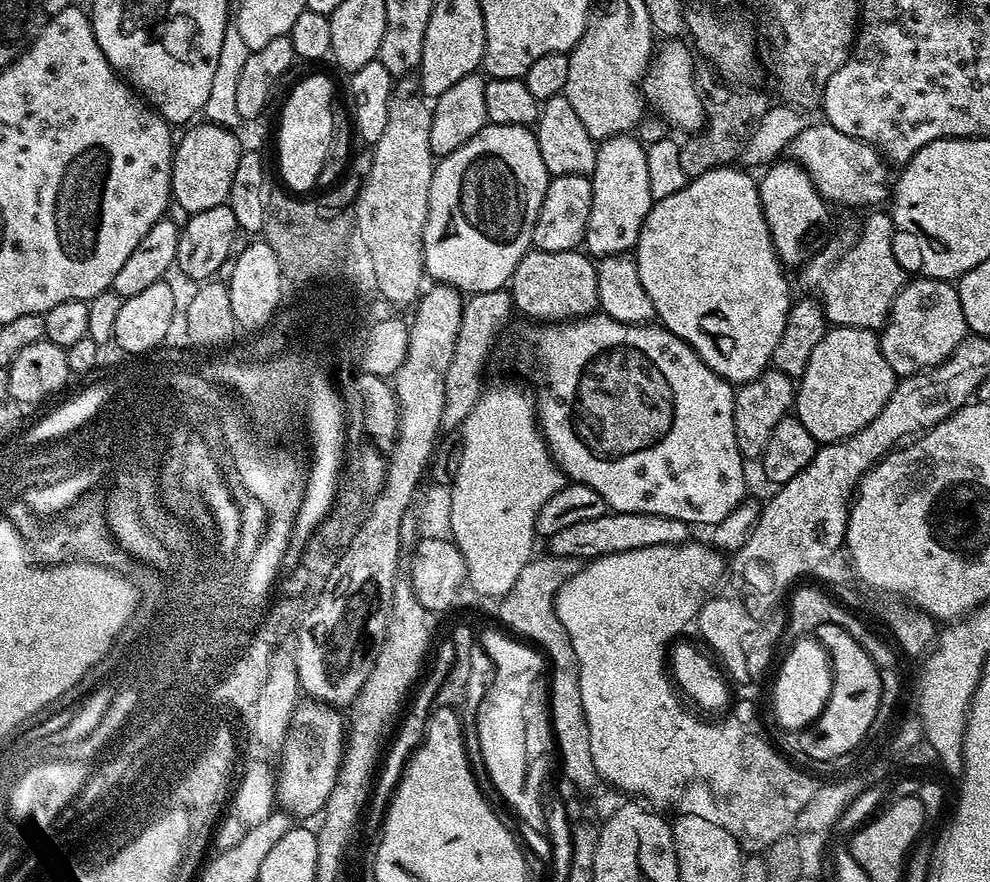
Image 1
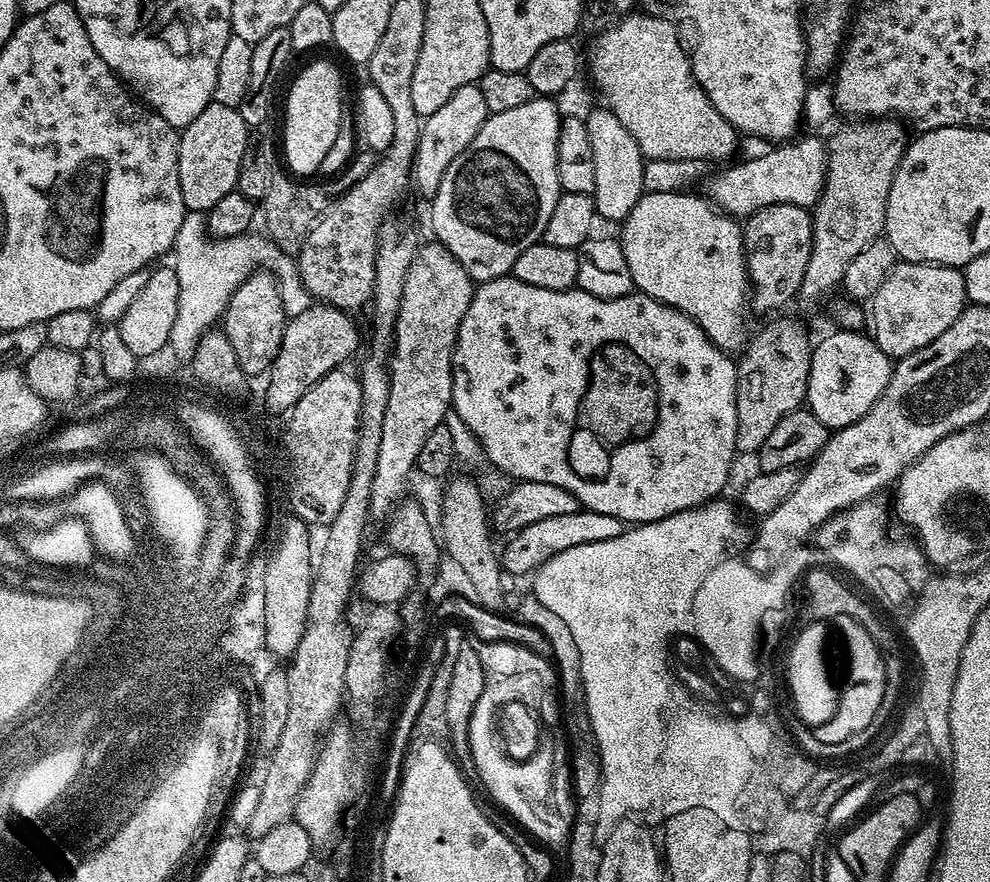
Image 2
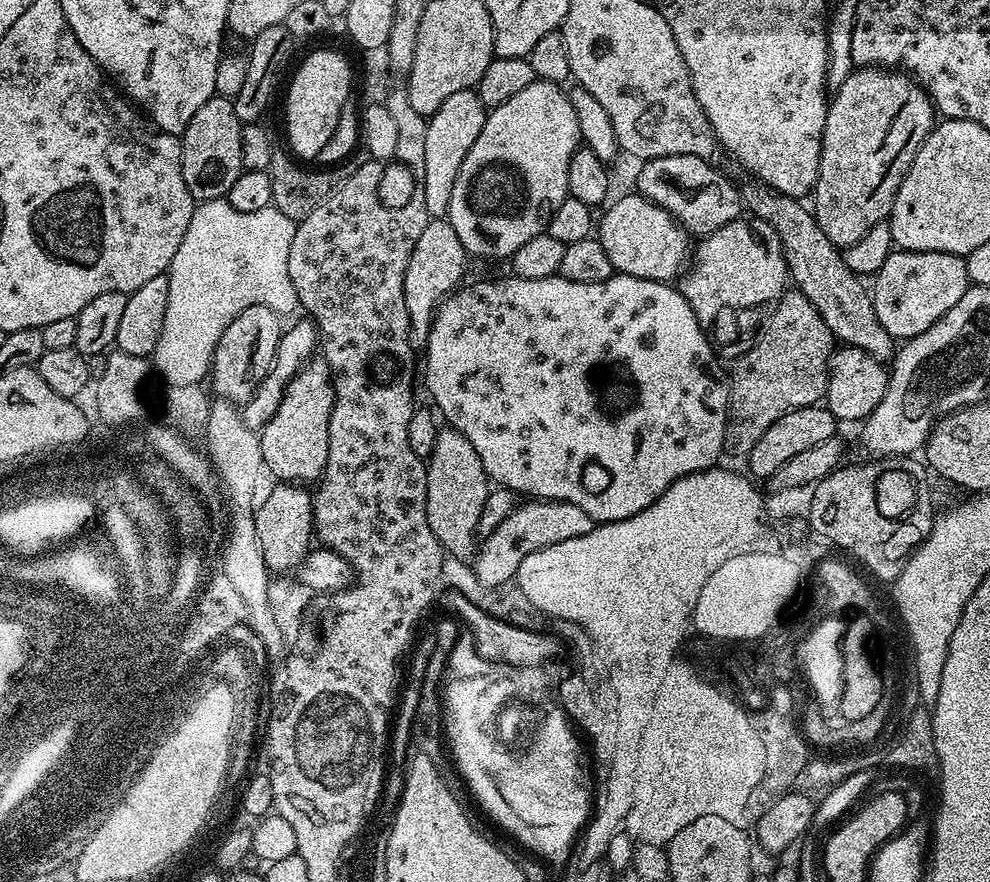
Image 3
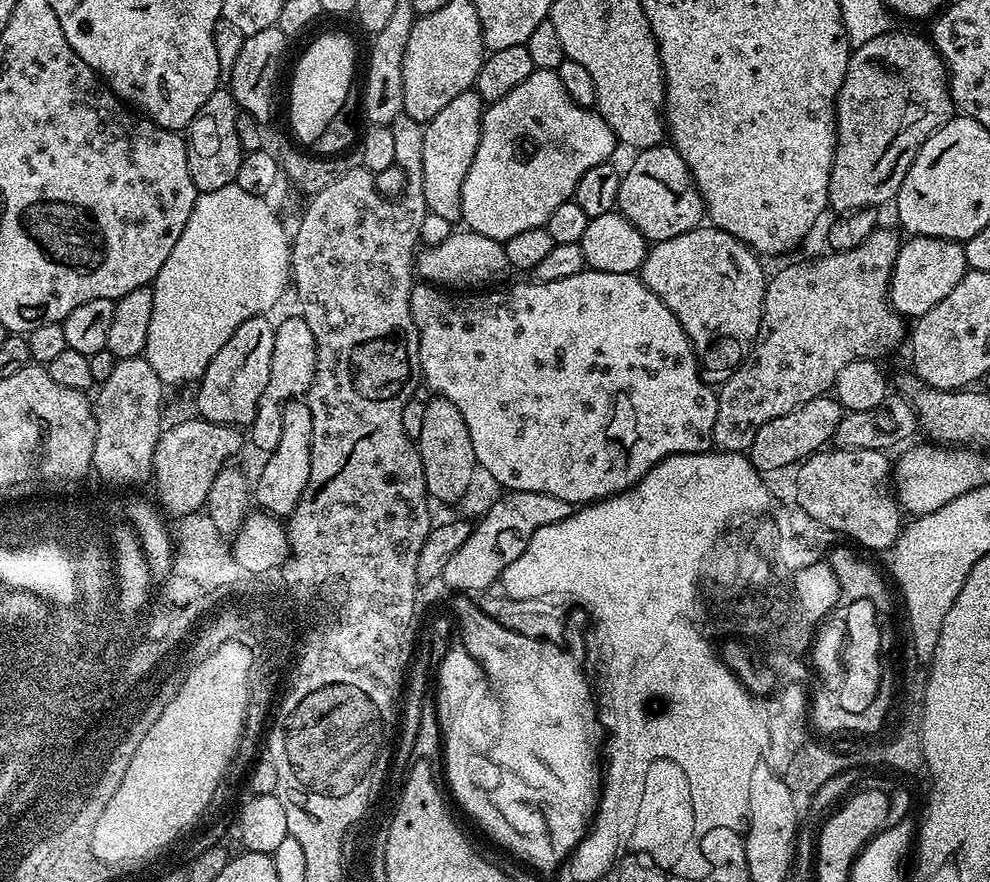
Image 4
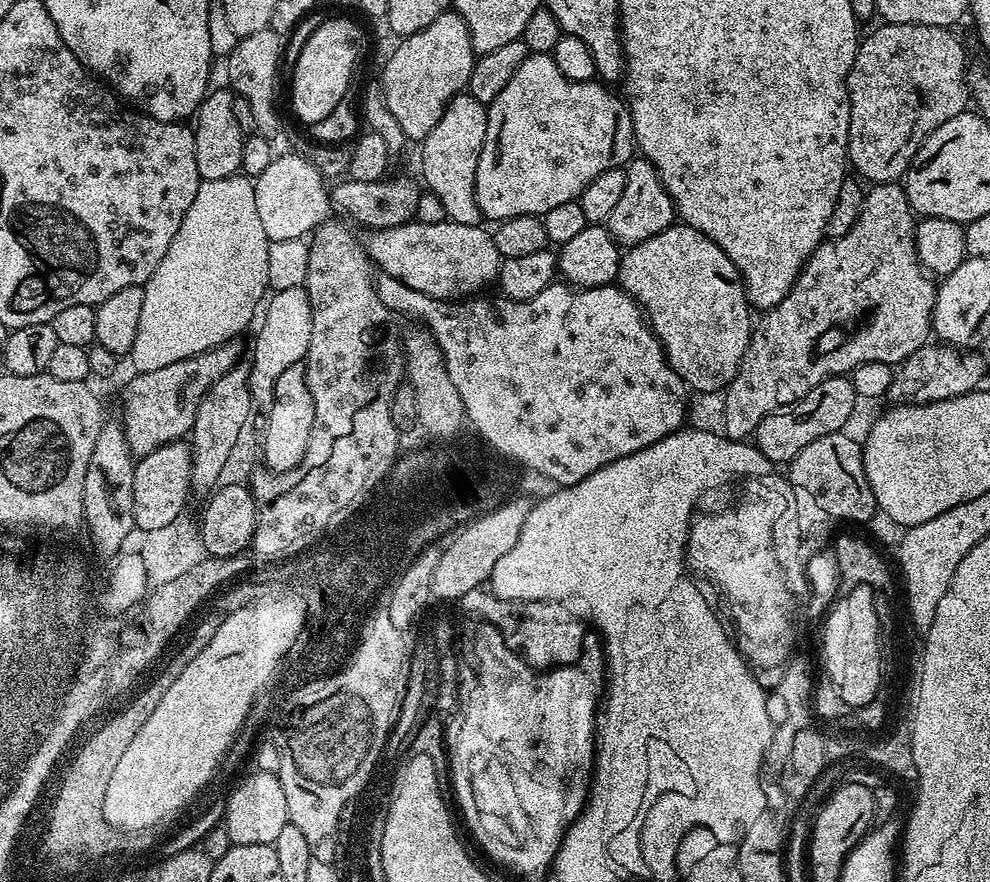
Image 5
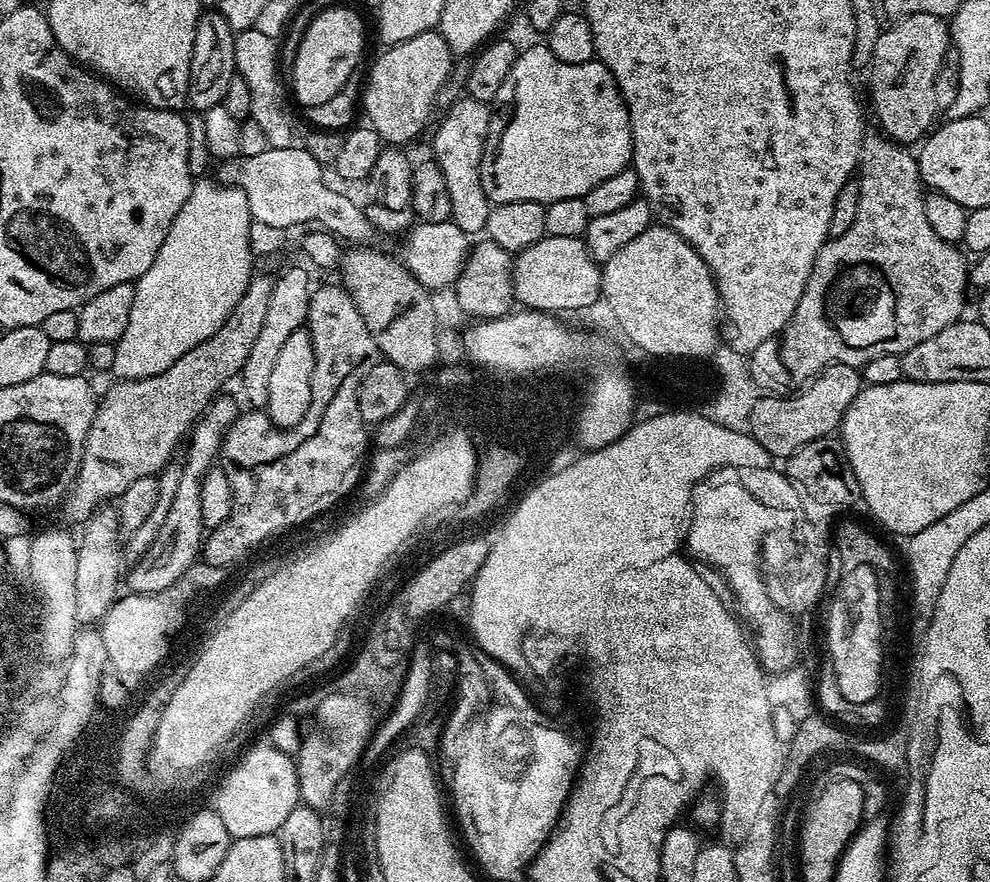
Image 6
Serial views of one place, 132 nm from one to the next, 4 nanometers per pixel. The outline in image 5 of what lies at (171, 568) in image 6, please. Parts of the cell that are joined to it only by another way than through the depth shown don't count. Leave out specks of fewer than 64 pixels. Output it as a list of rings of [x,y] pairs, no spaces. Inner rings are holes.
[[[241,362],[236,367],[226,370],[210,390],[206,390],[206,398],[198,406],[198,414],[194,418],[194,426],[190,433],[192,449],[192,487],[198,493],[211,493],[219,485],[219,474],[230,455],[230,450],[237,441],[241,427],[250,419],[252,399],[250,398],[249,365]]]

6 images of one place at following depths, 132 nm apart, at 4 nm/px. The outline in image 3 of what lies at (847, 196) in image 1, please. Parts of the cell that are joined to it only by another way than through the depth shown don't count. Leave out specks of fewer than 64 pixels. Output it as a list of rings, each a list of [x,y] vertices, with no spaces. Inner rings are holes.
[[[694,154],[645,160],[639,165],[635,191],[670,213],[685,232],[703,238],[742,216],[741,189],[735,188],[714,165]]]

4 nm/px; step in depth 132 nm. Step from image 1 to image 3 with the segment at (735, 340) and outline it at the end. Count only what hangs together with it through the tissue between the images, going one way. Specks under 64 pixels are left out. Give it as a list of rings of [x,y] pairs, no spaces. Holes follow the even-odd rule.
[[[639,194],[631,195],[613,199],[607,205],[608,213],[601,220],[599,217],[598,239],[606,258],[610,258],[613,269],[623,275],[643,280],[675,281],[681,275],[684,259],[690,256],[689,233],[654,202]]]

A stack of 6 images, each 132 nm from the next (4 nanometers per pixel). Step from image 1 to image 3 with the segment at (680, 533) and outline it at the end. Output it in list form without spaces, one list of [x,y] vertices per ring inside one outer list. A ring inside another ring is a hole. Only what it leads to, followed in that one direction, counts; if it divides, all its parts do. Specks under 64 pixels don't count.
[[[532,498],[524,503],[517,506],[506,518],[502,518],[494,534],[483,537],[475,553],[476,582],[487,588],[496,588],[502,585],[502,582],[515,580],[518,566],[522,566],[522,558],[543,548],[554,546],[558,542],[566,542],[570,538],[582,538],[582,534],[590,534],[594,526],[590,514],[586,514],[586,510],[580,509],[579,506],[574,506],[574,502]]]

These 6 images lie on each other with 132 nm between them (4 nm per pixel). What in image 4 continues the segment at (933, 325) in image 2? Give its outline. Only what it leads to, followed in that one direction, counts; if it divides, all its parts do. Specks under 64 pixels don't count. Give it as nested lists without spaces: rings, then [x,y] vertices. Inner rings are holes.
[[[908,236],[896,255],[892,271],[892,286],[888,289],[888,301],[893,310],[905,318],[919,318],[926,310],[934,310],[969,271],[961,241],[929,236]]]

